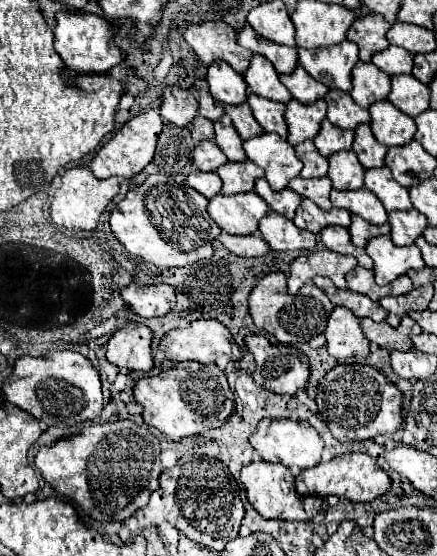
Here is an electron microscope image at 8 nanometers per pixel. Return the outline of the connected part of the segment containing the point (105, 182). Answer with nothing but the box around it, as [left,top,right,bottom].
[51,167,119,229]

